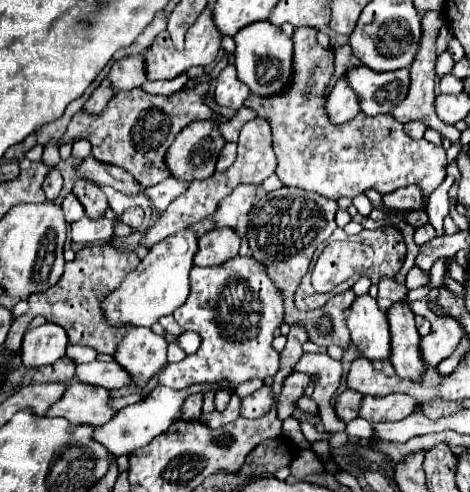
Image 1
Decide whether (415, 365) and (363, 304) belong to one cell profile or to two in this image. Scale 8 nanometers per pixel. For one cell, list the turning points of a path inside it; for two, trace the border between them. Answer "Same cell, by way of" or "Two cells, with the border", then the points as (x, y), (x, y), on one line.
Two cells, with the border (387, 313), (388, 323), (390, 326), (392, 348), (391, 357), (389, 361)

